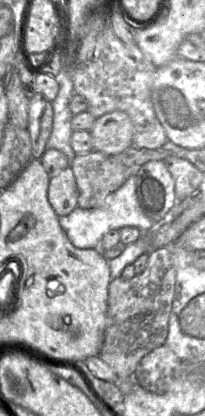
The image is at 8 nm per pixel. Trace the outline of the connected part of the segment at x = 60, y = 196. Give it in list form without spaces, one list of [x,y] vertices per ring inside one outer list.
[[[71,166],[51,177],[48,186],[48,200],[55,213],[61,217],[70,214],[76,207],[78,190]]]

